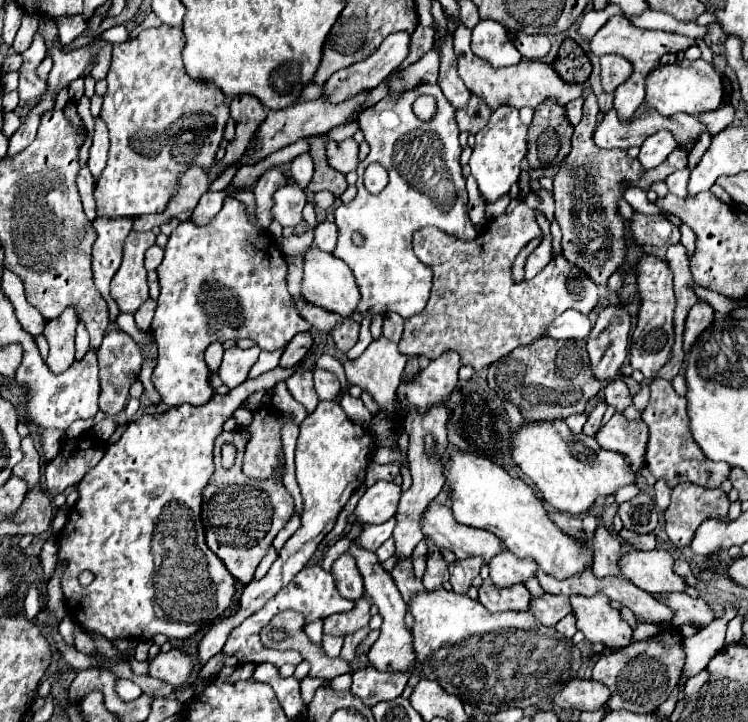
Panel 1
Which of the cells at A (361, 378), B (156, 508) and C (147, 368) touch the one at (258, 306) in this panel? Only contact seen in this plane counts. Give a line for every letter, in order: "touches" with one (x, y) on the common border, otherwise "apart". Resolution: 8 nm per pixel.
A: apart
B: touches (193, 404)
C: touches (152, 381)

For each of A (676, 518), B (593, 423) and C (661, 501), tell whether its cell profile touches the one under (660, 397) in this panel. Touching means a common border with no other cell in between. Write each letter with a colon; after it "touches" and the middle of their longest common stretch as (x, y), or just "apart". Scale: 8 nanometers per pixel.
A: touches (697, 485)
B: apart
C: touches (665, 482)

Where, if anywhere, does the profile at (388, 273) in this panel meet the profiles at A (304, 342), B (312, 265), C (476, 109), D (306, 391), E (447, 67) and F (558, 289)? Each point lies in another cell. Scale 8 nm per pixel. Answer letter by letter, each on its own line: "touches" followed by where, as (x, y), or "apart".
A: apart
B: touches (353, 277)
C: touches (456, 121)
D: apart
E: touches (445, 97)
F: touches (429, 266)

